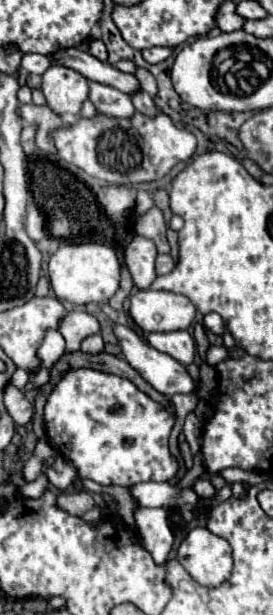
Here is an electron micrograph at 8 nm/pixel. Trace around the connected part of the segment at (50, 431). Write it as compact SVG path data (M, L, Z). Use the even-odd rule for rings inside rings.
M76 369L76 371L68 371L62 381L56 385L56 389L50 393L48 401L46 401L46 407L44 407L44 425L46 425L46 435L48 435L48 441L52 443L52 447L64 455L66 459L72 461L72 465L76 467L78 471L78 477L82 479L92 479L96 481L98 485L134 485L138 481L170 481L176 473L178 473L178 461L172 457L170 453L170 447L168 447L168 437L170 437L170 431L174 427L174 415L168 413L160 403L152 401L146 393L140 393L138 387L124 379L124 377L118 377L118 375L108 375L108 373L102 373L102 371L94 371L94 369ZM112 405L122 405L120 411L116 413L110 413L110 407Z

